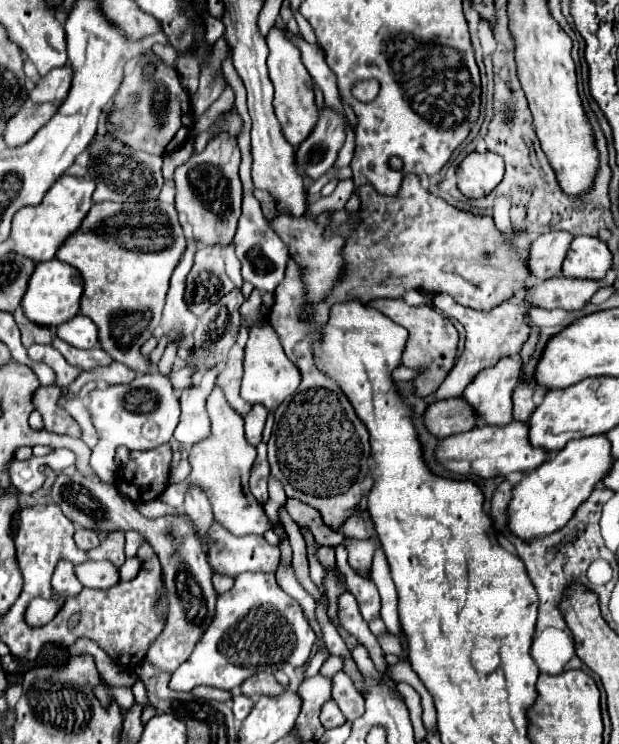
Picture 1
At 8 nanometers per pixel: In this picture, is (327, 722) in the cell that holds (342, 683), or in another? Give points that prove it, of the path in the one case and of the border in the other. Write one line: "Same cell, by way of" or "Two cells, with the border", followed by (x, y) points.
Two cells, with the border (331, 698), (335, 701), (335, 704), (338, 704), (347, 722)

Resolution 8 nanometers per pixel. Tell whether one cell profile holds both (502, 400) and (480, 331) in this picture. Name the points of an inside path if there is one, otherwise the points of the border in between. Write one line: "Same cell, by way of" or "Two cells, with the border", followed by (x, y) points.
Two cells, with the border (463, 396), (464, 389), (470, 384), (470, 381), (474, 380), (475, 374), (482, 372), (482, 369), (490, 368), (505, 356), (518, 357)

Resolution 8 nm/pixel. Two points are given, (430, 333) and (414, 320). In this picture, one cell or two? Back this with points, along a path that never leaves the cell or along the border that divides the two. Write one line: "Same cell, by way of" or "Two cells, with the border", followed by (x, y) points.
Same cell, by way of (425, 326)

